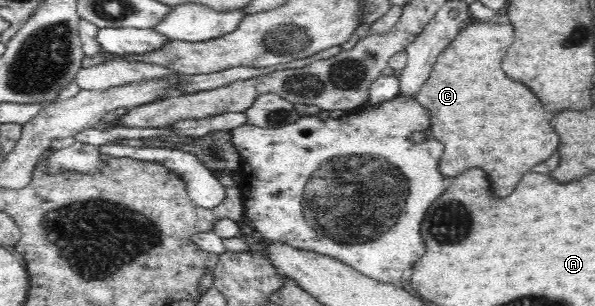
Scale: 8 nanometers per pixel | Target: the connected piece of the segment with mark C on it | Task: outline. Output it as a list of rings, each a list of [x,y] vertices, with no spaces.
[[[475,20],[468,22],[468,24],[459,30],[459,34],[453,39],[453,42],[437,57],[430,77],[425,81],[425,84],[415,96],[417,102],[431,112],[431,128],[429,128],[429,130],[431,130],[431,138],[435,138],[435,140],[439,140],[439,142],[445,144],[445,152],[443,152],[443,158],[441,158],[441,164],[439,164],[441,174],[445,174],[445,176],[457,176],[457,174],[463,174],[467,168],[483,168],[483,170],[489,174],[489,182],[491,182],[493,192],[495,192],[497,196],[501,196],[501,198],[509,196],[509,194],[515,190],[515,186],[519,184],[519,180],[523,178],[523,174],[529,172],[535,164],[541,164],[541,162],[545,162],[547,158],[551,158],[551,156],[557,152],[557,146],[559,146],[559,136],[557,136],[557,132],[553,130],[553,126],[549,124],[549,120],[547,120],[547,116],[545,116],[545,110],[543,110],[543,104],[539,102],[539,98],[537,98],[525,84],[509,80],[509,78],[503,74],[503,70],[501,70],[501,62],[503,62],[503,58],[505,58],[507,48],[513,44],[514,36],[515,29],[511,23],[502,24],[497,23],[495,20]]]

